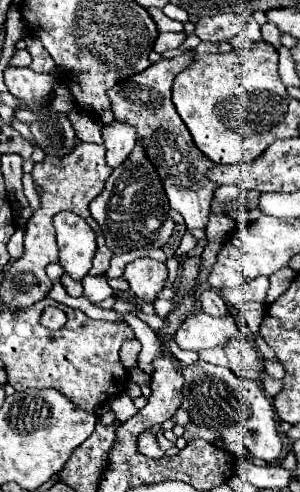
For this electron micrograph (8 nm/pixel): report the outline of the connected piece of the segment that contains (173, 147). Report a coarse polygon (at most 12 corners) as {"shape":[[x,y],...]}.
{"shape":[[162,59],[108,91],[170,207],[206,229],[212,163],[170,99],[192,61]]}

